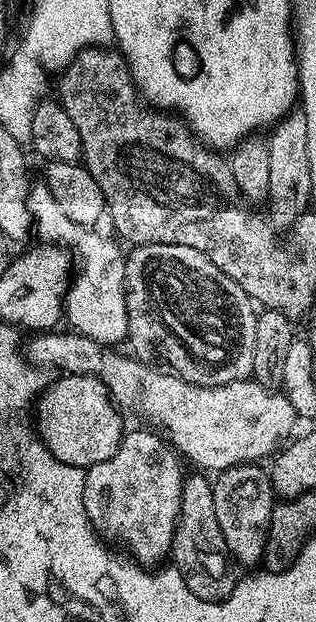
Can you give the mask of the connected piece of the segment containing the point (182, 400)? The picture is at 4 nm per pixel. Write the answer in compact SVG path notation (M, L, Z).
M51 329L45 333L31 334L29 336L30 340L28 340L27 343L25 340L24 343L24 354L26 358L29 359L35 367L41 367L43 369L51 369L50 367L55 367L55 369L58 370L58 373L65 373L67 375L97 375L98 380L103 383L104 386L106 386L106 390L110 392L111 399L114 400L115 404L117 404L123 412L135 411L136 414L143 415L148 422L155 423L155 425L150 424L155 428L163 427L163 429L158 429L161 429L164 432L165 438L169 440L169 442L173 445L173 448L181 456L185 457L185 455L187 455L187 457L190 458L196 466L198 466L195 468L201 469L203 472L217 473L223 471L224 469L228 469L229 467L233 467L235 463L262 461L262 458L264 458L265 455L267 455L267 457L273 456L275 452L283 446L284 441L291 438L292 432L290 432L290 430L294 427L296 416L294 410L292 409L292 405L286 400L285 394L283 394L281 390L273 387L266 387L262 383L255 381L253 378L241 379L235 383L220 385L219 387L201 387L195 383L184 381L180 376L173 373L167 373L165 370L159 369L157 366L151 365L137 357L131 357L129 354L127 354L128 356L121 355L121 353L118 352L118 349L115 349L113 346L103 345L97 343L96 341L92 341L92 337L79 335L78 332L73 329L67 330L67 332L67 335L65 335L65 333L62 332L62 329Z

